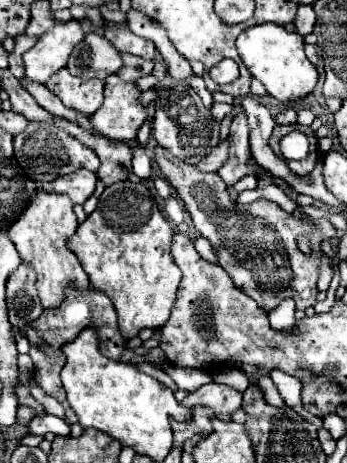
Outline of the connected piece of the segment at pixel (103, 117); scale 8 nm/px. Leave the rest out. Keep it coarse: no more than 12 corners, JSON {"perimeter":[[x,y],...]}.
{"perimeter":[[117,74],[91,124],[109,140],[135,140],[145,122],[139,90]]}

